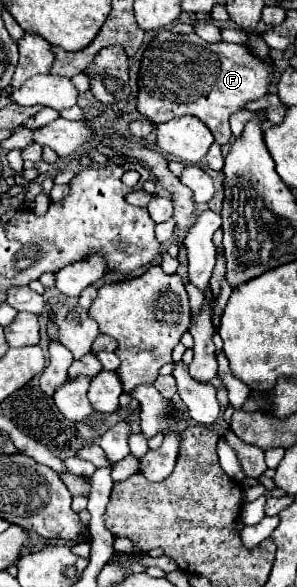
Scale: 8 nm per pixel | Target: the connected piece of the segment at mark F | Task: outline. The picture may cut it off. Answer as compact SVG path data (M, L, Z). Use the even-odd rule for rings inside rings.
M161 29L147 45L139 65L137 111L155 125L185 113L195 115L213 131L215 143L227 145L231 141L231 113L241 111L247 101L269 93L273 75L273 65L257 59L245 45L207 43L195 33L175 35Z

